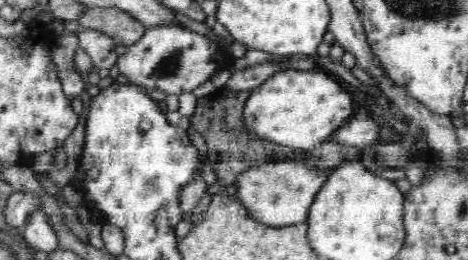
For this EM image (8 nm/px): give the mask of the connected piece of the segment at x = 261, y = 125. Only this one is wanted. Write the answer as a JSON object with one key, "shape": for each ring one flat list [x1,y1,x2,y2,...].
{"shape":[[278,72,252,90,244,108,244,126,260,140,290,148,316,148,347,123,352,98,322,72]]}

